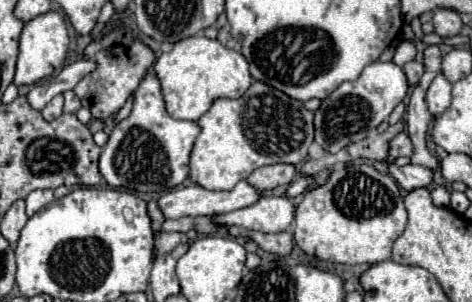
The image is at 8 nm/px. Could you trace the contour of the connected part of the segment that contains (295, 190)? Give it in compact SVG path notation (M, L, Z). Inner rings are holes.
M298 174L298 176L294 178L294 182L290 184L290 188L288 188L288 196L290 196L290 198L300 196L310 184L312 184L312 178L310 178L310 176L300 176L300 174Z

